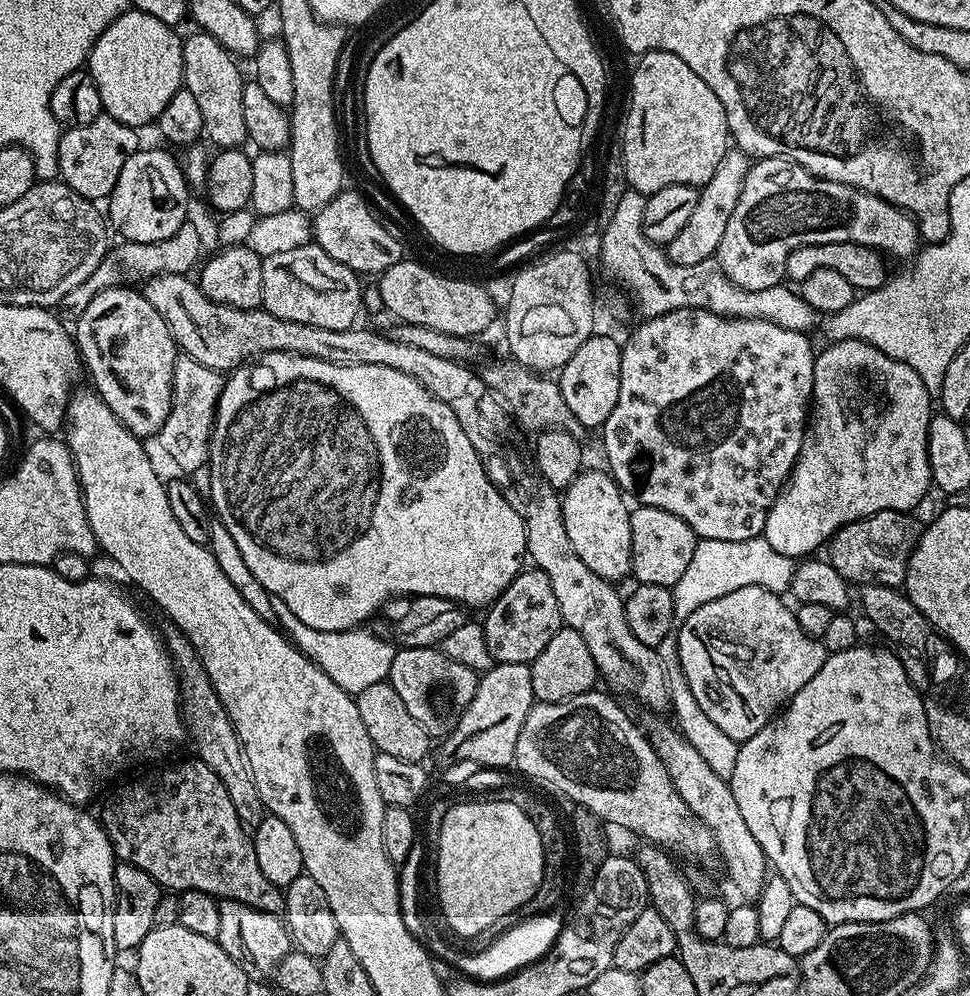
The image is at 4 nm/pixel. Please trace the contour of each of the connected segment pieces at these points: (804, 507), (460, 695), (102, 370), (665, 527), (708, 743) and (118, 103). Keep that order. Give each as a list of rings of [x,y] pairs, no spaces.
[[[832,340],[829,345],[829,348],[819,349],[816,352],[812,402],[808,423],[804,429],[804,441],[800,447],[796,465],[792,468],[792,474],[777,494],[764,527],[764,540],[770,542],[770,546],[774,546],[774,550],[778,550],[778,554],[786,554],[793,558],[811,557],[815,553],[812,552],[815,548],[823,549],[838,529],[855,520],[873,516],[882,510],[894,510],[895,512],[916,510],[920,499],[927,494],[928,488],[933,487],[932,471],[928,461],[928,427],[934,415],[933,393],[926,390],[922,378],[918,378],[918,374],[914,374],[914,370],[910,366],[882,354],[882,350],[878,350],[873,344],[867,344],[861,340]]]
[[[401,647],[394,654],[387,681],[394,686],[394,690],[398,690],[398,695],[402,702],[406,702],[413,718],[426,726],[428,735],[443,738],[452,733],[454,726],[458,726],[461,714],[466,706],[470,706],[476,693],[478,674],[462,666],[462,662],[446,658],[446,654],[439,647]]]
[[[117,286],[102,290],[102,294],[94,294],[94,298],[90,298],[90,306],[86,306],[86,310],[82,310],[75,320],[76,351],[86,372],[88,368],[91,387],[135,436],[155,437],[170,414],[174,362],[178,355],[176,340],[170,334],[170,326],[166,326],[162,314],[150,306],[143,291],[136,289],[135,292],[132,288]]]
[[[640,504],[630,511],[630,546],[632,547],[631,575],[636,584],[653,584],[671,588],[682,578],[690,558],[694,558],[697,537],[682,518],[670,514],[670,510],[658,510],[654,506]]]
[[[671,634],[662,638],[658,655],[660,665],[665,671],[664,685],[668,691],[668,704],[670,709],[672,708],[673,714],[676,715],[675,727],[680,729],[686,742],[690,742],[690,746],[694,746],[694,750],[698,750],[698,754],[710,766],[710,770],[714,770],[714,774],[725,778],[731,777],[740,744],[734,738],[730,738],[730,734],[722,734],[722,730],[718,730],[718,726],[714,726],[714,722],[710,722],[710,718],[706,718],[706,710],[702,710],[702,706],[698,706],[698,702],[690,690],[690,682],[686,682],[686,674],[680,665],[675,635]]]
[[[135,10],[123,12],[117,20],[110,22],[110,26],[106,26],[106,30],[102,30],[88,56],[86,68],[91,72],[94,82],[98,82],[98,94],[107,115],[137,130],[143,129],[143,124],[148,124],[151,120],[152,123],[159,121],[162,110],[166,110],[170,98],[174,98],[174,94],[184,83],[182,40],[179,35],[176,37],[176,31],[173,25],[158,22],[154,14]]]

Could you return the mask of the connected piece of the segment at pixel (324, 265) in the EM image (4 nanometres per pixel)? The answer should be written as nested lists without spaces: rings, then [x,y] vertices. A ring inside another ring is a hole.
[[[315,242],[298,246],[297,249],[283,251],[280,254],[270,254],[263,257],[264,265],[262,266],[262,290],[264,291],[264,302],[262,307],[270,314],[274,314],[278,318],[286,318],[286,322],[306,322],[310,326],[322,326],[326,330],[346,330],[353,327],[357,323],[356,315],[360,312],[360,281],[361,277],[357,273],[352,272],[342,262],[335,261],[334,258],[319,247]]]

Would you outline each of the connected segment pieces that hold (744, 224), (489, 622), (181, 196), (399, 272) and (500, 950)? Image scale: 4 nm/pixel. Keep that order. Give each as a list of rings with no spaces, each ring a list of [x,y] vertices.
[[[766,156],[757,159],[749,167],[742,194],[738,194],[738,206],[734,206],[734,214],[730,214],[730,223],[722,234],[722,242],[714,260],[726,274],[726,278],[734,282],[734,286],[742,286],[742,290],[751,292],[770,290],[770,286],[785,279],[786,258],[790,258],[790,254],[794,254],[798,246],[830,242],[854,242],[870,246],[875,252],[888,258],[915,257],[922,244],[920,227],[909,212],[895,208],[890,202],[864,192],[861,188],[846,186],[842,182],[830,182],[826,178],[810,174],[810,170],[784,156]]]
[[[535,566],[520,571],[502,595],[492,601],[487,612],[488,617],[482,620],[486,646],[490,646],[492,659],[498,664],[531,665],[532,660],[542,654],[550,638],[554,638],[554,634],[558,634],[564,624],[558,610],[558,597],[550,587],[550,578]]]
[[[141,147],[126,160],[111,196],[107,197],[107,219],[129,244],[162,242],[162,238],[170,238],[170,234],[189,219],[188,187],[190,184],[181,161],[179,164],[160,148]]]
[[[403,258],[379,274],[380,300],[384,308],[397,321],[442,330],[442,334],[476,338],[497,319],[498,307],[491,300],[487,287],[472,280],[455,280],[443,276],[416,260]]]
[[[552,909],[542,915],[525,917],[521,919],[522,922],[510,927],[506,932],[501,931],[494,942],[480,952],[461,951],[462,953],[460,953],[448,950],[444,956],[448,963],[461,971],[461,975],[469,979],[500,980],[526,965],[540,960],[548,952],[564,928],[566,916],[565,913],[562,913],[561,909]]]

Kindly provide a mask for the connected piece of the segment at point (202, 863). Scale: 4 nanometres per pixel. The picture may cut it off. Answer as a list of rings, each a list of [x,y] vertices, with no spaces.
[[[191,759],[168,764],[134,781],[113,798],[112,805],[102,815],[102,823],[117,861],[146,870],[146,874],[157,880],[164,890],[175,890],[177,893],[202,890],[220,900],[242,902],[254,910],[283,913],[283,891],[274,886],[274,882],[268,881],[266,874],[262,874],[249,829],[238,818],[238,810],[234,810],[234,802],[230,802],[226,786],[222,786],[222,778],[218,778],[206,762]]]

